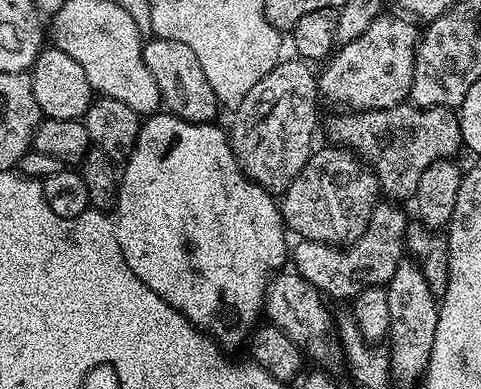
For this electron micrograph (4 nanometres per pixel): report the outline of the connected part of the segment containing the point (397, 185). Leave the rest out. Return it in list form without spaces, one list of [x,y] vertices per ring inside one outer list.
[[[400,104],[384,110],[339,112],[331,122],[330,141],[358,154],[379,178],[379,189],[388,199],[410,199],[421,172],[440,158],[454,159],[463,146],[459,116],[445,106]]]

